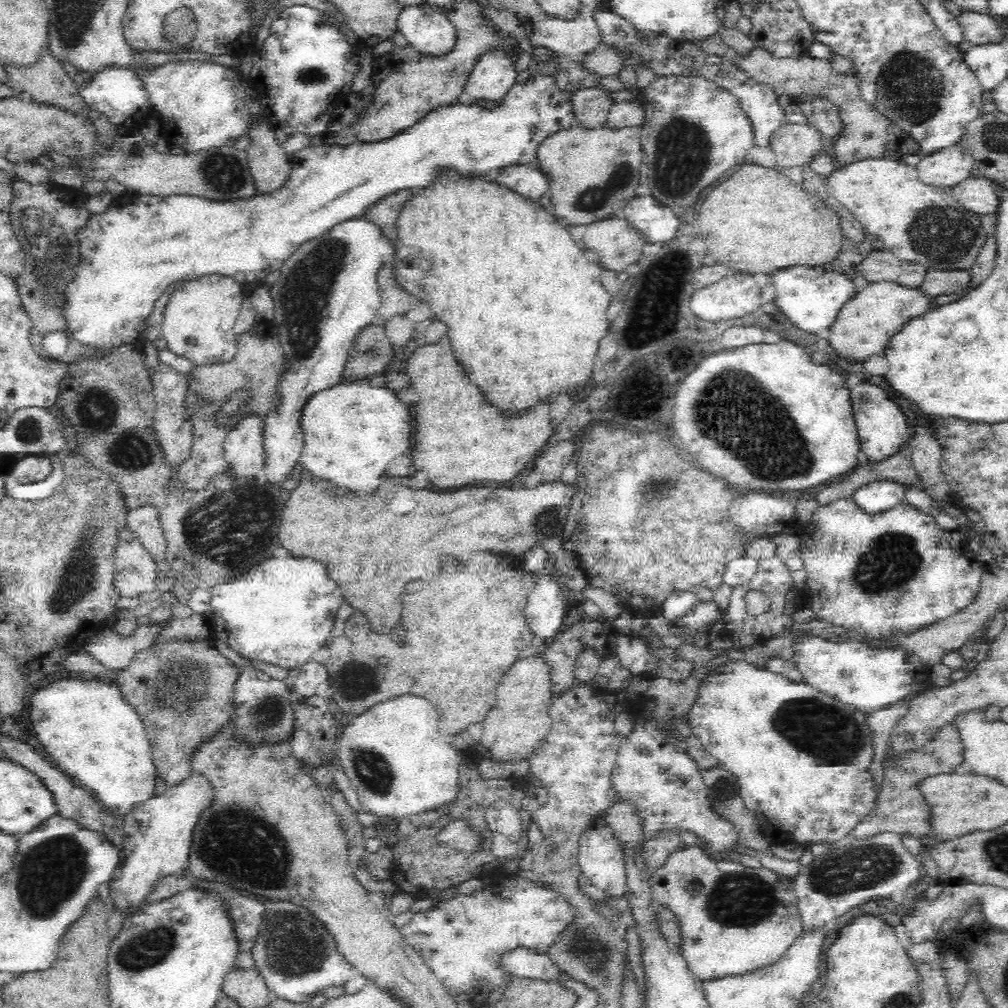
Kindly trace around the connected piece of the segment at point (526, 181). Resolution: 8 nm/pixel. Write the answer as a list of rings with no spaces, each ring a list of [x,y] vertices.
[[[536,163],[507,166],[495,181],[536,202],[549,188],[549,179],[540,168]]]

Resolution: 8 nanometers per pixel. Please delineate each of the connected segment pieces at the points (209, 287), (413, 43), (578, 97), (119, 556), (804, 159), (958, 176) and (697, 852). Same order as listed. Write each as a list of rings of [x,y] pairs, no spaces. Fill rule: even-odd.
[[[219,274],[201,276],[196,281],[190,280],[178,285],[164,306],[160,336],[166,340],[166,348],[198,366],[228,362],[237,351],[237,335],[233,326],[244,298],[242,292],[243,288],[235,282],[235,278]]]
[[[424,2],[409,5],[396,23],[408,45],[423,55],[444,56],[456,44],[456,27],[440,6]]]
[[[598,86],[577,89],[572,96],[572,109],[578,125],[588,128],[598,128],[606,123],[613,104],[612,91]]]
[[[117,540],[113,548],[117,573],[116,591],[122,598],[135,598],[155,587],[157,566],[137,540]]]
[[[784,123],[772,134],[771,150],[777,159],[777,167],[794,168],[802,167],[813,162],[813,159],[822,149],[821,132],[814,124],[792,124]]]
[[[955,145],[921,158],[917,165],[920,181],[935,187],[955,187],[973,177],[975,162],[970,154]]]
[[[696,844],[688,846],[685,850],[672,850],[672,854],[668,855],[664,866],[660,867],[660,870],[656,870],[656,874],[651,877],[651,896],[655,904],[659,908],[668,908],[676,916],[679,922],[680,942],[678,946],[679,955],[686,961],[688,970],[692,973],[696,982],[708,982],[715,981],[718,978],[724,978],[727,976],[738,976],[746,973],[751,973],[760,967],[775,963],[780,956],[786,952],[786,949],[792,944],[792,941],[802,931],[804,931],[804,925],[802,922],[802,916],[798,909],[798,897],[795,895],[793,889],[793,883],[791,877],[782,876],[776,873],[776,870],[770,870],[765,867],[746,867],[741,863],[734,862],[734,860],[720,859],[714,860],[708,854],[704,853],[705,849],[700,849]]]

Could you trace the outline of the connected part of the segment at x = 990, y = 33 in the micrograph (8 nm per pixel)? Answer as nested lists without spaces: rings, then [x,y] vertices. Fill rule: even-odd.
[[[954,9],[956,22],[962,29],[965,40],[974,42],[976,45],[991,43],[992,41],[999,41],[1003,35],[999,23],[996,18],[988,13],[977,13],[963,9],[963,12],[958,12]]]

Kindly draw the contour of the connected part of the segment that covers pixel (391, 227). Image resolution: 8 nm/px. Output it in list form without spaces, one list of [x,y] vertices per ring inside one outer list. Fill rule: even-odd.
[[[409,189],[399,190],[397,193],[389,193],[388,196],[377,200],[362,214],[362,218],[372,222],[380,229],[388,241],[394,242],[396,238],[396,220],[405,202],[412,196]]]

